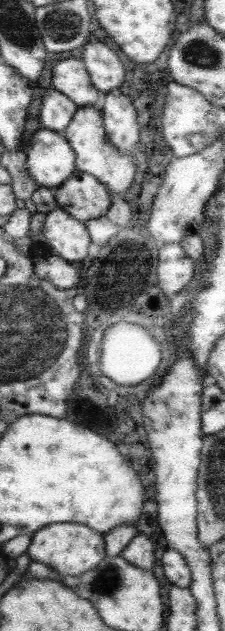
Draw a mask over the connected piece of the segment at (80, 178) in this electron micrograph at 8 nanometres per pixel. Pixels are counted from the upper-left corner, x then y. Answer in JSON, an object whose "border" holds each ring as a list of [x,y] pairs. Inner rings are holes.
{"border":[[[78,170],[53,191],[58,207],[83,222],[105,216],[113,201],[104,183]]]}

